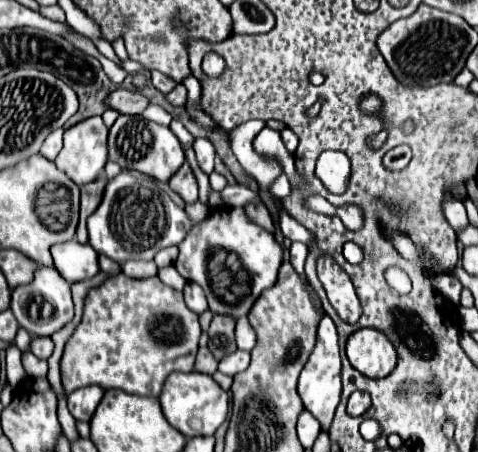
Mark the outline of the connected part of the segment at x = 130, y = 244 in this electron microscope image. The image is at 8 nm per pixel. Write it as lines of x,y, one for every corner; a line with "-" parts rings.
123,169
107,183
97,213
87,221
89,245
119,265
129,259
153,259
157,251
179,245
195,225
199,223
191,221
185,209
175,205
153,177
129,169

